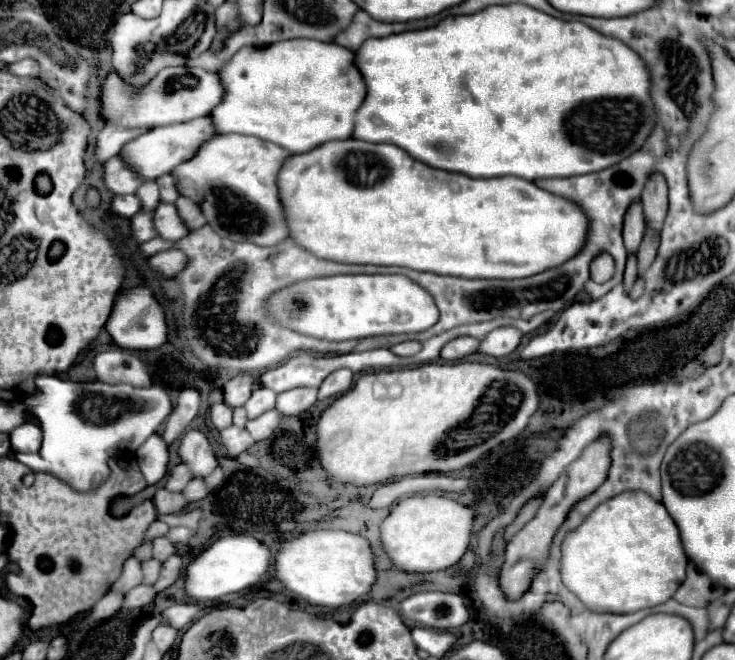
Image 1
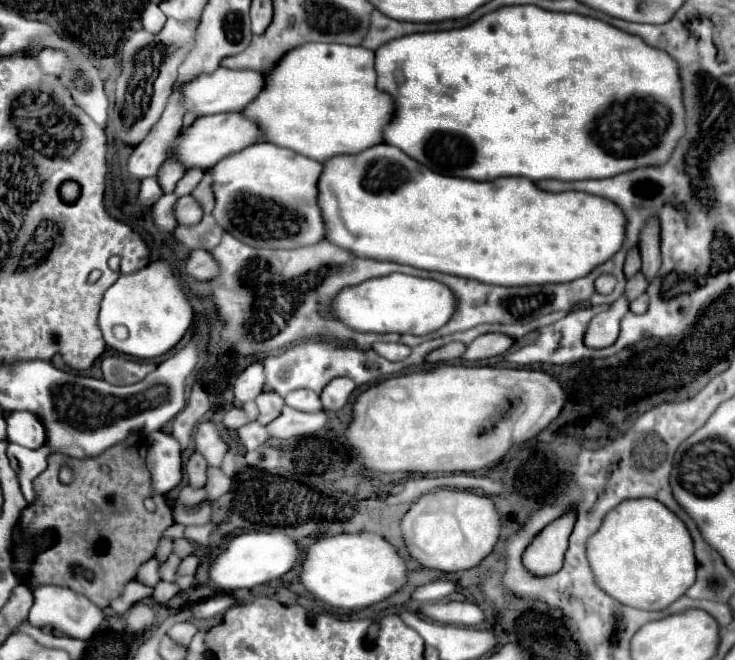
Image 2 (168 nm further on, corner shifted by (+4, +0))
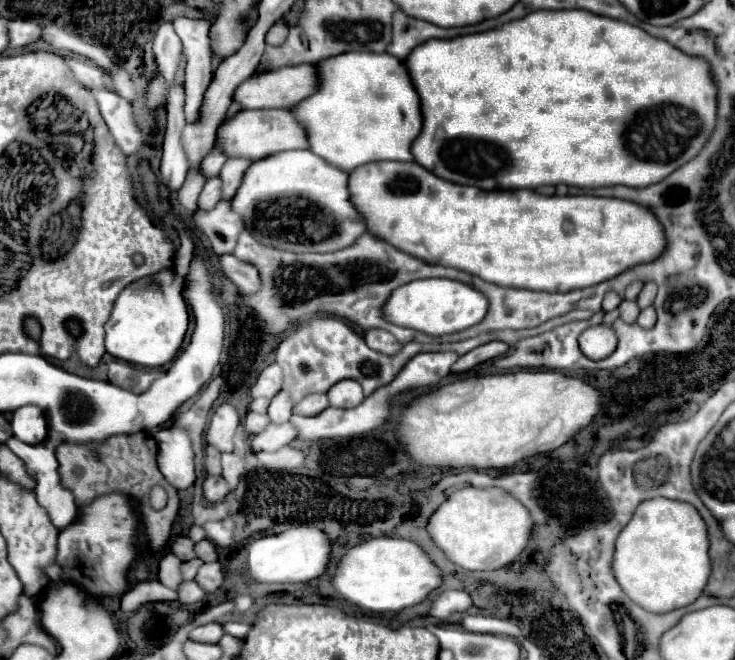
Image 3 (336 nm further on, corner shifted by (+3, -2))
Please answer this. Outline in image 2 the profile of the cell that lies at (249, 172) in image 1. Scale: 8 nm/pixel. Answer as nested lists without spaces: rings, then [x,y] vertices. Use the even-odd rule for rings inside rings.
[[[257,142],[221,158],[207,172],[213,178],[217,224],[247,246],[299,248],[323,240],[323,222],[315,208],[319,162],[269,142]]]

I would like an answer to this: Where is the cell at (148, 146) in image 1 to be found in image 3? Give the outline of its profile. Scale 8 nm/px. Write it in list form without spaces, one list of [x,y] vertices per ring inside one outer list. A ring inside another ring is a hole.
[[[242,110],[220,124],[218,144],[228,158],[248,156],[248,160],[262,160],[284,150],[306,150],[308,134],[304,124],[290,110]]]

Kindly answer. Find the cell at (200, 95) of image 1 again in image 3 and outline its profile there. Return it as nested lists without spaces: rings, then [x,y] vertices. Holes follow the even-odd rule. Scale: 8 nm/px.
[[[300,64],[292,68],[268,70],[258,76],[250,76],[244,84],[240,84],[234,92],[234,100],[248,108],[294,108],[298,102],[306,100],[318,90],[318,66],[316,64]]]

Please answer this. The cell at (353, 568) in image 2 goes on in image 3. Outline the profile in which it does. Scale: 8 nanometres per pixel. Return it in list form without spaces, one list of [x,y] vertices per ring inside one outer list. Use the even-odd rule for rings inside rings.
[[[382,536],[348,550],[332,584],[348,602],[366,612],[400,612],[424,602],[442,584],[442,572],[416,542]]]

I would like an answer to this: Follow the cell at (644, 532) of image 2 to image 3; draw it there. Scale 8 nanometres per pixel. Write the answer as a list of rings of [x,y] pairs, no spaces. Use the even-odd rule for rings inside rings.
[[[644,500],[616,540],[612,570],[624,592],[650,612],[672,612],[702,596],[712,574],[708,528],[698,510],[680,500]]]

